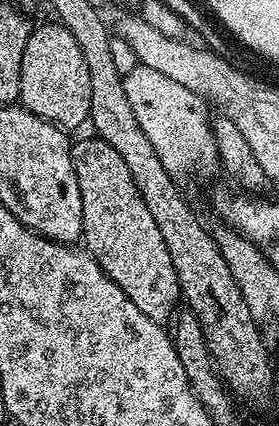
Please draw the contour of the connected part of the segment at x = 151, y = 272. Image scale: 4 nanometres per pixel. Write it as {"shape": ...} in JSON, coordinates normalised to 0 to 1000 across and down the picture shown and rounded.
{"shape":[[[333,329],[276,333],[262,343],[272,423],[297,479],[290,563],[301,582],[409,657],[416,674],[430,674],[430,683],[530,739],[530,749],[606,756],[652,697],[631,627],[616,627],[616,599],[602,599],[573,533],[559,533],[559,514],[545,514],[516,467],[502,467],[502,448],[487,448],[473,401],[459,401],[444,373],[430,373],[430,362],[380,331]]]}

